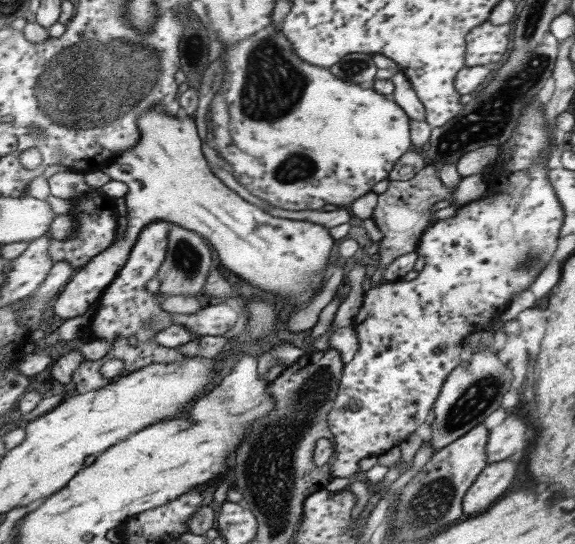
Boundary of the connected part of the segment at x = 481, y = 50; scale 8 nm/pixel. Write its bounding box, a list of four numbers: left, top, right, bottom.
[466,19,513,66]

